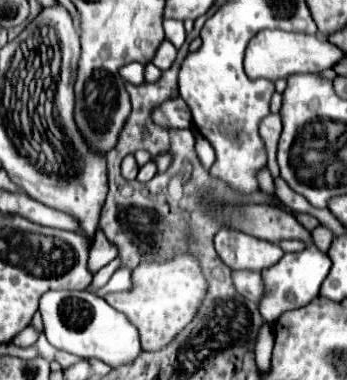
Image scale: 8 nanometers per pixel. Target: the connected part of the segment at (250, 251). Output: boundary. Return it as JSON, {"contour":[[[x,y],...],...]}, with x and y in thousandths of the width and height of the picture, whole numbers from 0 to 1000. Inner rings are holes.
{"contour":[[[637,600],[614,621],[614,647],[631,679],[666,711],[769,711],[816,679],[804,642],[746,632],[671,600]]]}

